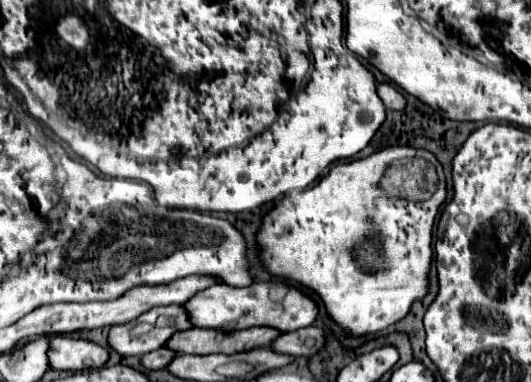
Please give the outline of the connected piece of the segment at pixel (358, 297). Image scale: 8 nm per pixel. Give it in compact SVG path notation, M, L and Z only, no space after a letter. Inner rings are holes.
M393 145L385 147L365 159L355 159L351 163L337 163L331 167L331 171L311 189L305 189L301 193L287 195L277 201L277 205L265 213L257 233L255 243L259 247L259 257L265 265L265 269L275 277L291 279L311 291L315 291L323 305L327 315L333 319L335 325L343 329L347 337L369 337L375 335L389 325L395 325L401 321L415 301L421 301L429 293L429 269L431 269L431 231L435 217L445 203L447 195L446 180L442 165L435 155L425 149L407 147L407 145ZM405 157L425 157L435 165L439 178L437 193L427 201L397 201L393 197L387 197L383 189L379 187L379 181L383 177L383 171L399 159ZM369 235L381 235L385 245L385 261L387 269L383 273L365 273L361 269L361 263L353 259L351 249L363 241Z

